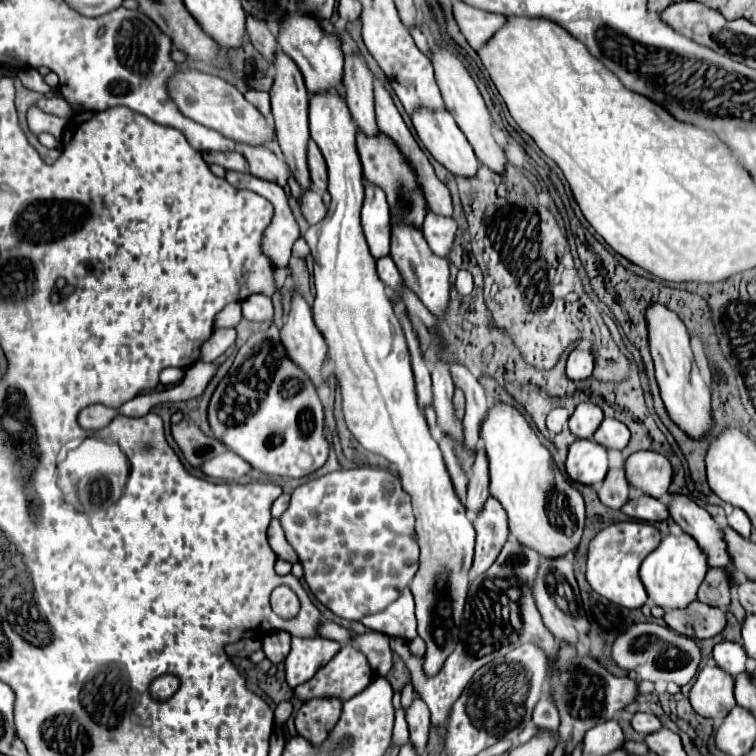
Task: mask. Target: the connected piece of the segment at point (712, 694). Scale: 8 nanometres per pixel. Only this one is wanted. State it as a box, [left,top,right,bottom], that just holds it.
[689,664,737,720]

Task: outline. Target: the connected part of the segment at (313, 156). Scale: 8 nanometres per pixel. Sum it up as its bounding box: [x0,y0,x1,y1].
[309,140,327,192]

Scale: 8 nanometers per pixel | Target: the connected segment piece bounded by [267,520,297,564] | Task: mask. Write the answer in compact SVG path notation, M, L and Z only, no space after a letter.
M271 520L269 530L267 530L267 538L269 538L269 544L271 544L273 552L275 552L280 559L287 560L287 562L291 562L291 564L297 562L297 554L295 554L295 550L291 548L291 544L287 542L285 532L283 532L279 520Z

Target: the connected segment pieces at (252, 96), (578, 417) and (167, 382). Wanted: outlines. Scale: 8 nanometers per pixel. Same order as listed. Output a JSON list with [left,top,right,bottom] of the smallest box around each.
[[245,90,271,116],[569,402,603,438],[161,368,185,386]]

